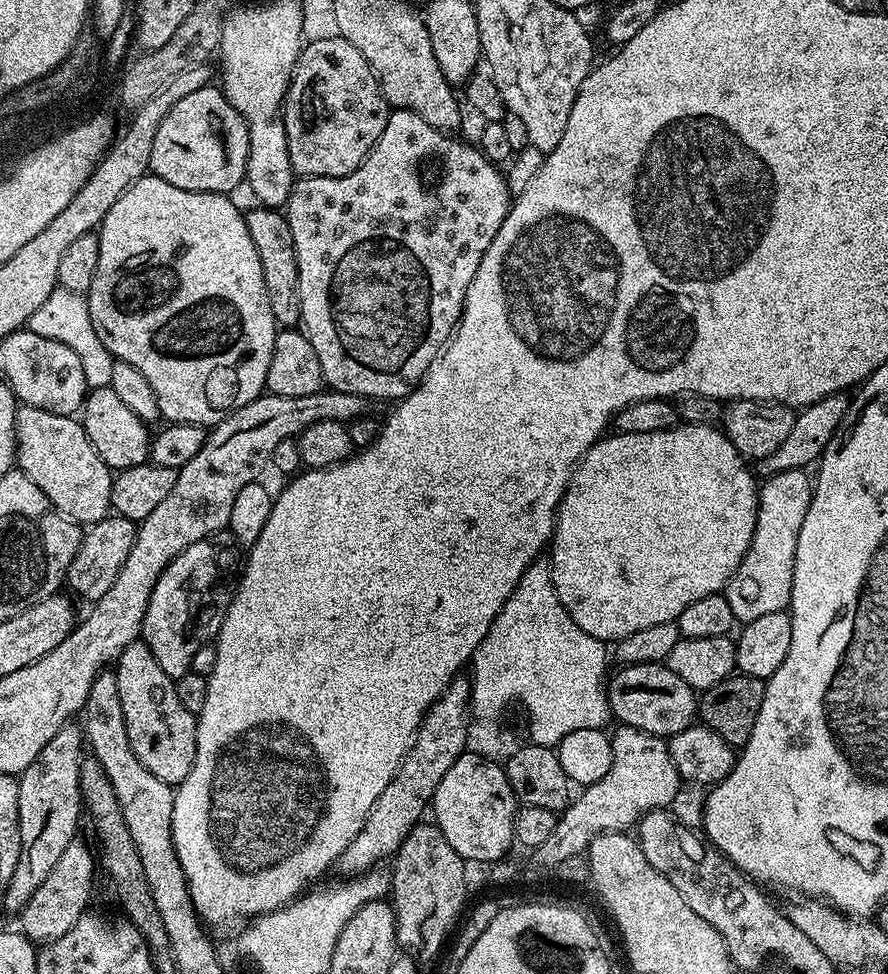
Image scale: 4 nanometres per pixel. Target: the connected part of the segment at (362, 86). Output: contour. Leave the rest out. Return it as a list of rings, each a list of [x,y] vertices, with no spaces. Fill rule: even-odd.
[[[338,34],[331,35],[324,36],[321,40],[309,39],[305,43],[294,68],[292,84],[288,88],[288,97],[284,100],[284,125],[286,126],[286,142],[290,150],[290,162],[292,163],[293,173],[300,178],[305,176],[345,176],[354,170],[358,170],[358,166],[370,154],[370,150],[378,142],[378,138],[382,138],[388,121],[390,105],[382,94],[380,82],[376,79],[370,62],[366,62],[366,58],[362,58],[362,50],[358,50],[358,46],[346,42]]]

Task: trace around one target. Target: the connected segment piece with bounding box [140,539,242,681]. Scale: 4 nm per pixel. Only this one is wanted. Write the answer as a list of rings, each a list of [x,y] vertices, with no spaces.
[[[208,539],[194,542],[166,570],[162,570],[162,578],[154,586],[154,594],[150,594],[150,602],[146,606],[146,614],[142,618],[140,636],[144,645],[154,654],[158,666],[166,670],[171,680],[182,678],[182,674],[193,671],[196,655],[203,644],[211,645],[220,633],[216,625],[216,612],[224,612],[228,609],[228,601],[232,599],[234,585],[238,580],[238,573],[242,568],[242,556],[238,548],[228,548],[228,544],[212,544]]]

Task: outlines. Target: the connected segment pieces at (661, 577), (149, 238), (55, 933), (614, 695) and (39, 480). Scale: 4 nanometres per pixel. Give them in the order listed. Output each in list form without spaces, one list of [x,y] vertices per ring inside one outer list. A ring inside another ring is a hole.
[[[681,422],[675,428],[654,430],[650,434],[616,432],[597,440],[576,465],[572,481],[560,499],[560,507],[556,510],[556,531],[550,544],[554,590],[562,606],[566,606],[570,618],[574,618],[574,622],[578,622],[578,626],[582,626],[582,630],[586,630],[586,634],[594,638],[605,642],[619,642],[630,634],[635,634],[637,630],[646,630],[646,626],[658,626],[658,622],[677,620],[682,610],[686,610],[690,602],[698,602],[698,598],[706,598],[715,592],[723,593],[750,546],[750,538],[754,538],[756,507],[760,494],[757,477],[754,472],[752,477],[752,472],[747,467],[751,468],[723,431],[711,424]]]
[[[149,174],[134,182],[134,186],[130,186],[130,190],[126,190],[126,194],[122,194],[114,206],[110,206],[99,226],[98,270],[94,270],[94,282],[90,282],[90,290],[86,294],[87,319],[95,326],[98,338],[102,338],[112,357],[134,366],[136,370],[142,370],[146,382],[150,382],[150,390],[154,390],[161,417],[173,424],[215,426],[231,412],[246,406],[265,391],[266,374],[274,354],[278,325],[270,310],[270,298],[266,294],[266,282],[262,276],[262,262],[244,218],[245,213],[239,212],[235,202],[225,193],[178,190],[178,186],[170,186],[170,182]]]
[[[77,838],[66,846],[62,858],[58,858],[54,870],[46,874],[46,882],[34,890],[30,902],[18,913],[19,931],[23,932],[33,942],[57,940],[78,918],[89,911],[88,899],[92,896],[92,860],[88,857],[88,848]]]
[[[667,663],[655,664],[626,664],[619,669],[621,672],[616,677],[609,679],[606,684],[608,706],[613,717],[620,719],[619,723],[625,728],[637,728],[655,736],[670,738],[682,730],[692,727],[698,716],[698,696],[693,692],[674,670],[668,668]]]
[[[21,407],[16,414],[16,464],[46,494],[53,508],[75,524],[91,526],[109,515],[114,472],[94,450],[79,419]]]

